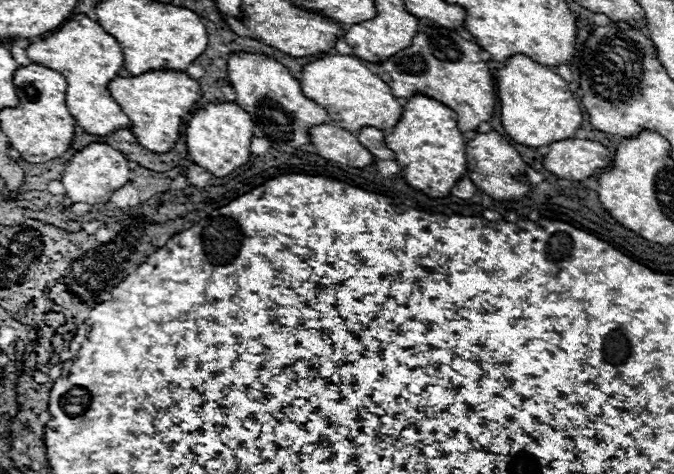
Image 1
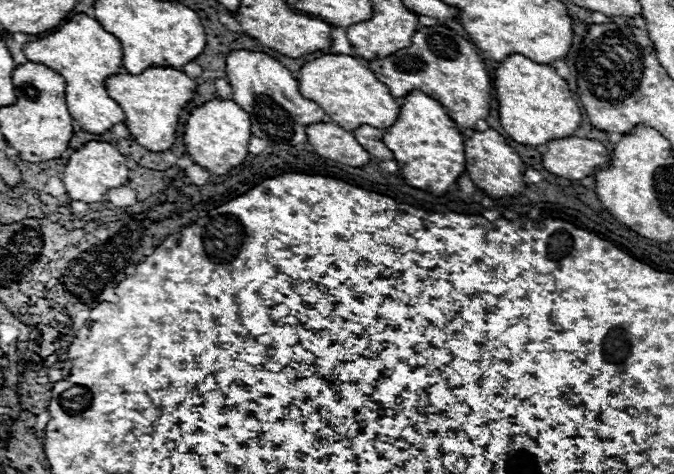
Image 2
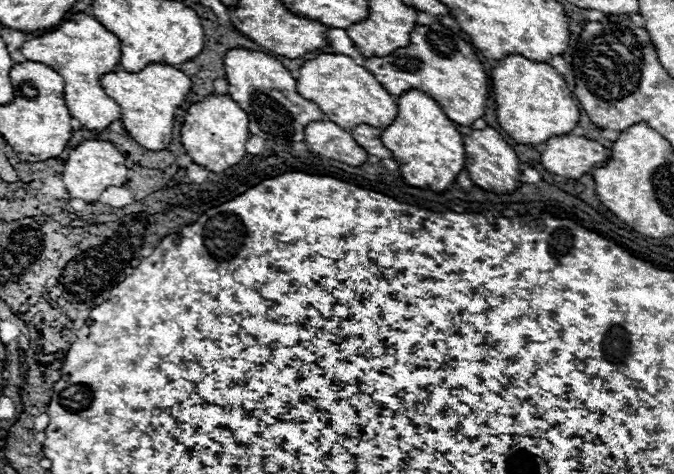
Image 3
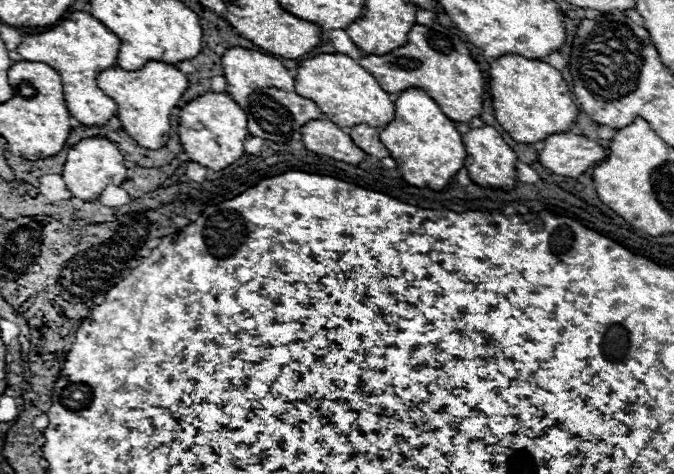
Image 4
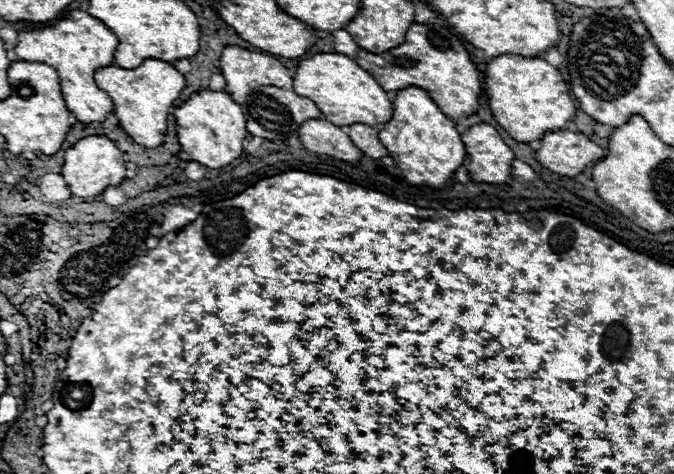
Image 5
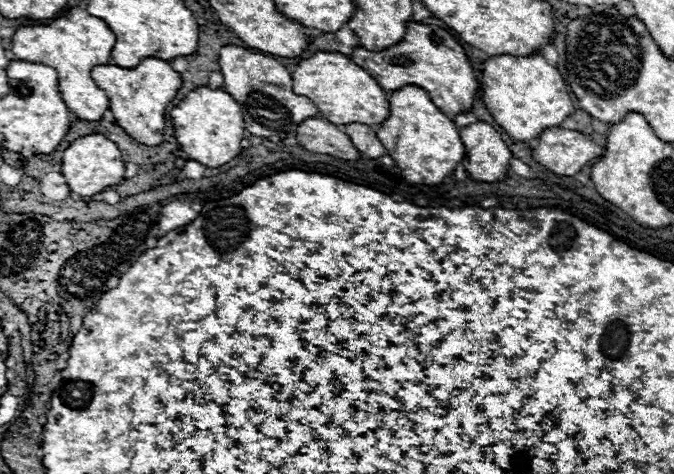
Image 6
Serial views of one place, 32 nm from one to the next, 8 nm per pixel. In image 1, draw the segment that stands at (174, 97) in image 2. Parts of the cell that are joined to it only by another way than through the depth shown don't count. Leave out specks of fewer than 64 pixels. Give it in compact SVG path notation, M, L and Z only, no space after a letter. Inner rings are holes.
M146 72L132 78L116 78L110 82L110 94L132 120L132 134L138 144L152 152L170 152L180 138L186 116L202 98L202 88L184 72Z

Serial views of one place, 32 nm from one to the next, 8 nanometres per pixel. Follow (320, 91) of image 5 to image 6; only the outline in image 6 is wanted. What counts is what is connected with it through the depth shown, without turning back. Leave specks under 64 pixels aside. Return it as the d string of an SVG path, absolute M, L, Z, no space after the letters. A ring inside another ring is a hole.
M316 52L312 58L300 60L292 74L292 88L296 94L310 98L320 114L336 126L352 124L354 120L374 126L388 120L390 114L388 96L378 82L340 52Z

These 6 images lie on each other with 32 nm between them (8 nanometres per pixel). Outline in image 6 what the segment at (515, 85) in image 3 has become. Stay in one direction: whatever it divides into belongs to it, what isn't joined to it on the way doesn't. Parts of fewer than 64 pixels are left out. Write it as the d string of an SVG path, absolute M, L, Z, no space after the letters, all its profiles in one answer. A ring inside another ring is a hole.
M542 54L532 56L492 56L484 62L482 100L494 120L506 130L514 140L528 142L536 140L542 130L562 126L564 118L574 114L574 102L568 94L568 86L562 80L560 72L544 60Z

